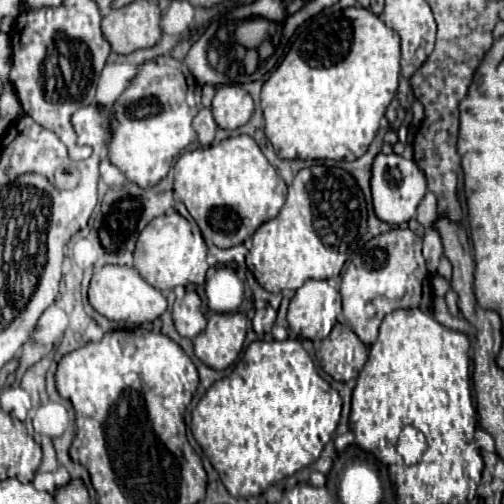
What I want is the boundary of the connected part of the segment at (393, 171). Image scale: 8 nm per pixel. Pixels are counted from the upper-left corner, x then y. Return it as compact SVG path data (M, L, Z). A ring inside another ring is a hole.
M378 154L372 164L372 202L376 216L392 226L408 222L416 214L416 206L426 194L424 172L414 160L406 160L398 154Z

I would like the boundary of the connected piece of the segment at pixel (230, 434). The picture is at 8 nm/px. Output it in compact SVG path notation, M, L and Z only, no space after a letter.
M256 340L252 342L242 360L236 364L236 368L232 370L232 374L228 374L226 378L214 382L210 386L210 390L200 398L198 406L192 410L192 422L191 422L191 431L196 438L196 442L202 446L204 454L208 456L210 464L214 466L214 470L220 474L220 480L222 484L226 486L226 490L236 496L236 498L248 498L248 496L256 496L256 494L263 493L269 486L272 486L274 482L280 482L284 480L286 476L292 476L294 472L298 472L300 468L306 468L310 462L316 462L320 458L320 452L324 450L324 446L330 442L332 438L332 432L336 430L338 422L340 420L340 410L342 410L342 398L340 395L316 370L310 354L304 350L300 340Z

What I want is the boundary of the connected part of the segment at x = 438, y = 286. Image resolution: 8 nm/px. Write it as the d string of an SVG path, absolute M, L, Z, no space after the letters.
M438 272L432 276L432 286L434 289L434 294L438 297L444 297L446 295L446 290L450 288L450 282L446 278L442 278Z

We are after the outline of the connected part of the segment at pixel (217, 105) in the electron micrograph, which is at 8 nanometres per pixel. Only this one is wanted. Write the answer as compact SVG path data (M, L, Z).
M238 84L219 85L212 100L212 114L220 128L236 130L244 126L254 112L252 96Z

